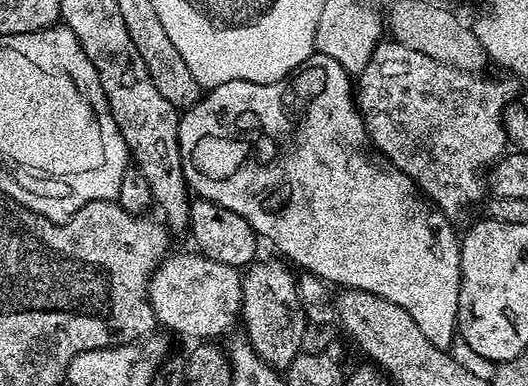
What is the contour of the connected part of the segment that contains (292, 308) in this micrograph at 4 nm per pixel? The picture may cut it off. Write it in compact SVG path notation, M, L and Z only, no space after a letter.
M256 259L242 273L241 324L247 327L245 335L259 357L273 369L286 370L304 347L303 339L307 336L309 321L299 297L296 273L282 259L274 259Z

